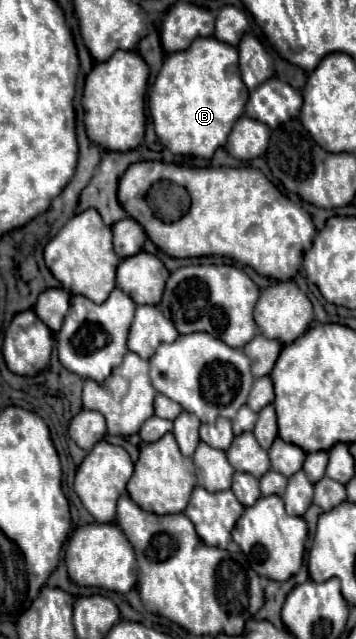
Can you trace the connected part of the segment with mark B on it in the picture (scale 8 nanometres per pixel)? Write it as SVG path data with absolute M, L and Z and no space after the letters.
M198 37L186 51L168 55L156 77L156 83L148 91L148 107L160 143L176 155L192 155L204 159L212 159L214 151L226 145L232 125L244 115L246 101L248 89L240 77L238 49L232 45L224 45L214 37Z

